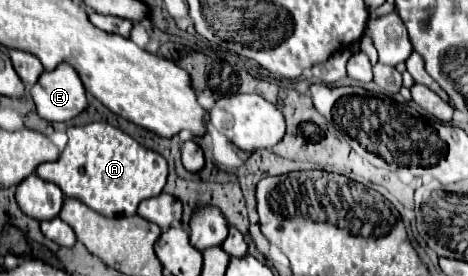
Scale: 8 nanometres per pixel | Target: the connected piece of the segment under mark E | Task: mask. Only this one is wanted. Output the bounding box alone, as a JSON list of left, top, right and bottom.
[30,64,86,122]

